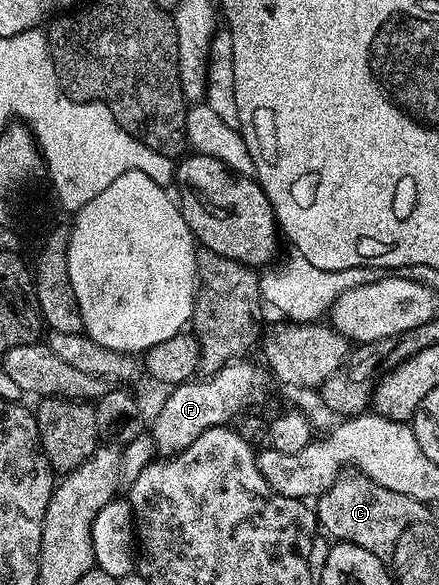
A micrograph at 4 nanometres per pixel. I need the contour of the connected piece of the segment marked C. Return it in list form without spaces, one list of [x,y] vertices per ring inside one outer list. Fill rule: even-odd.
[[[356,477],[338,478],[329,491],[316,499],[315,513],[320,529],[330,539],[359,544],[359,548],[367,548],[367,552],[373,554],[381,550],[381,546],[393,546],[389,534],[381,534],[381,514],[405,514],[405,502],[393,498],[393,493],[385,494],[387,488],[375,484],[370,478]]]

